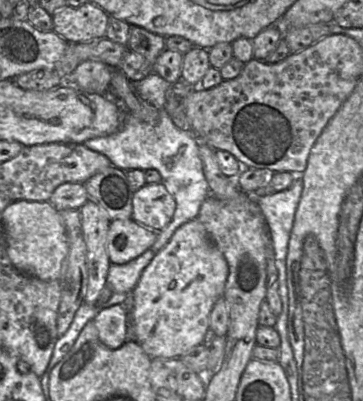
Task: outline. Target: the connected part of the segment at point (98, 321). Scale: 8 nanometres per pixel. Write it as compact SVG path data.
M123 304L100 309L93 322L100 341L108 348L117 349L125 343L128 313Z

